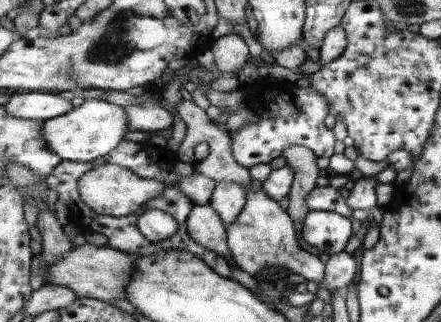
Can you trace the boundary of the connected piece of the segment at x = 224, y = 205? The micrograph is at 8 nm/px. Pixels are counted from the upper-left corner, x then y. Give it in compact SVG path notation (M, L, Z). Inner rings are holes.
M217 182L210 200L210 207L221 217L227 227L243 210L246 200L245 189L236 182Z

